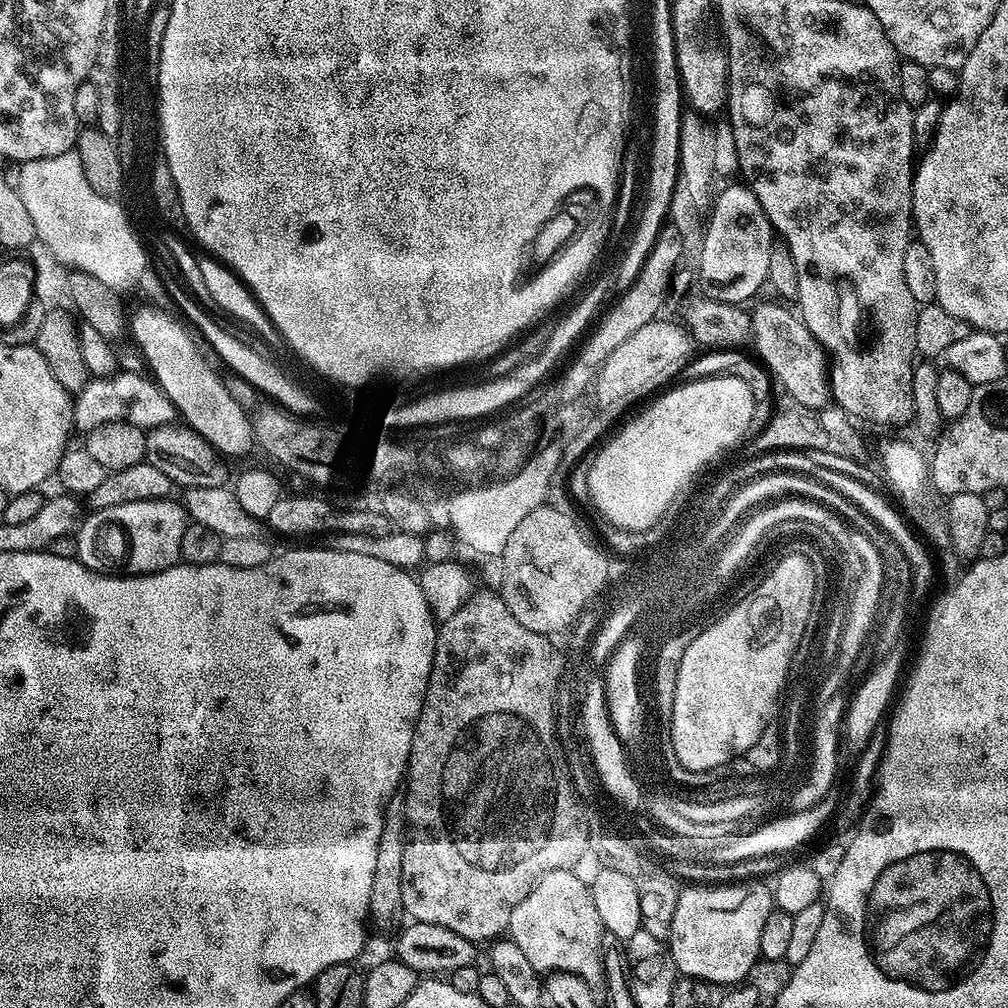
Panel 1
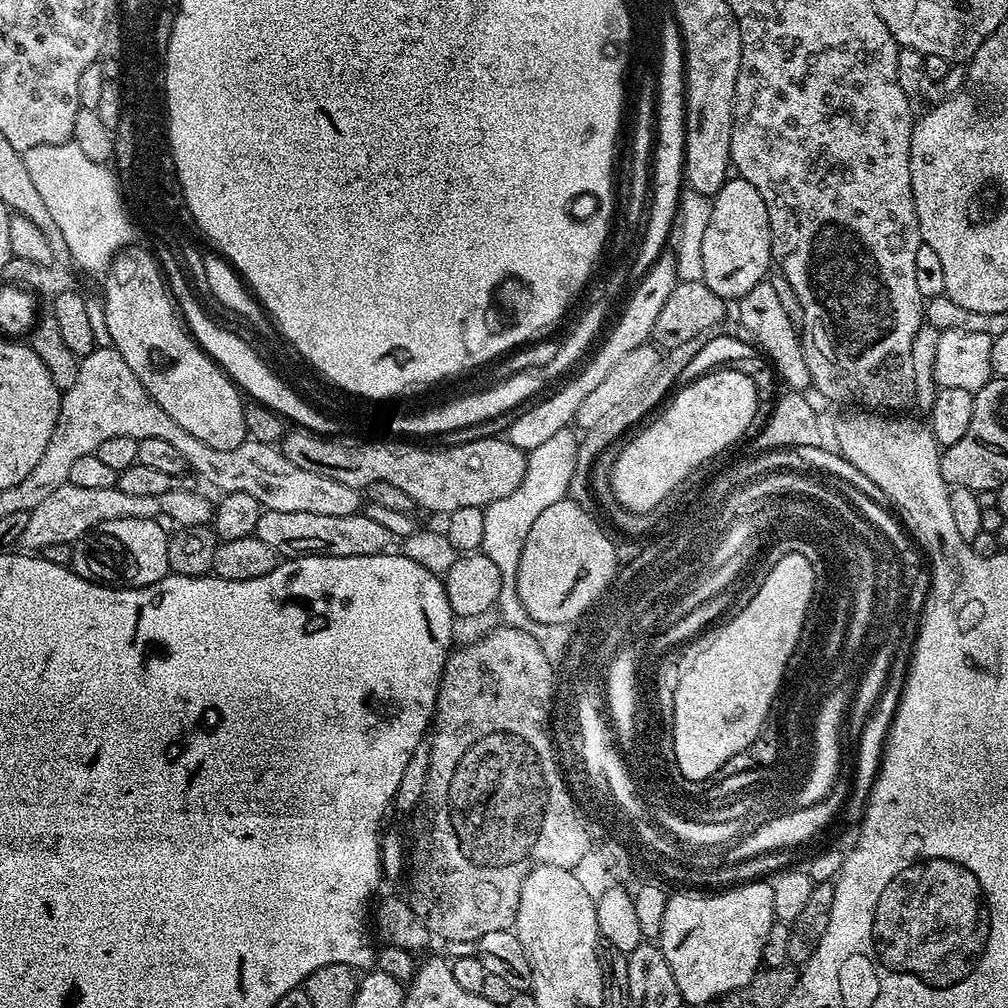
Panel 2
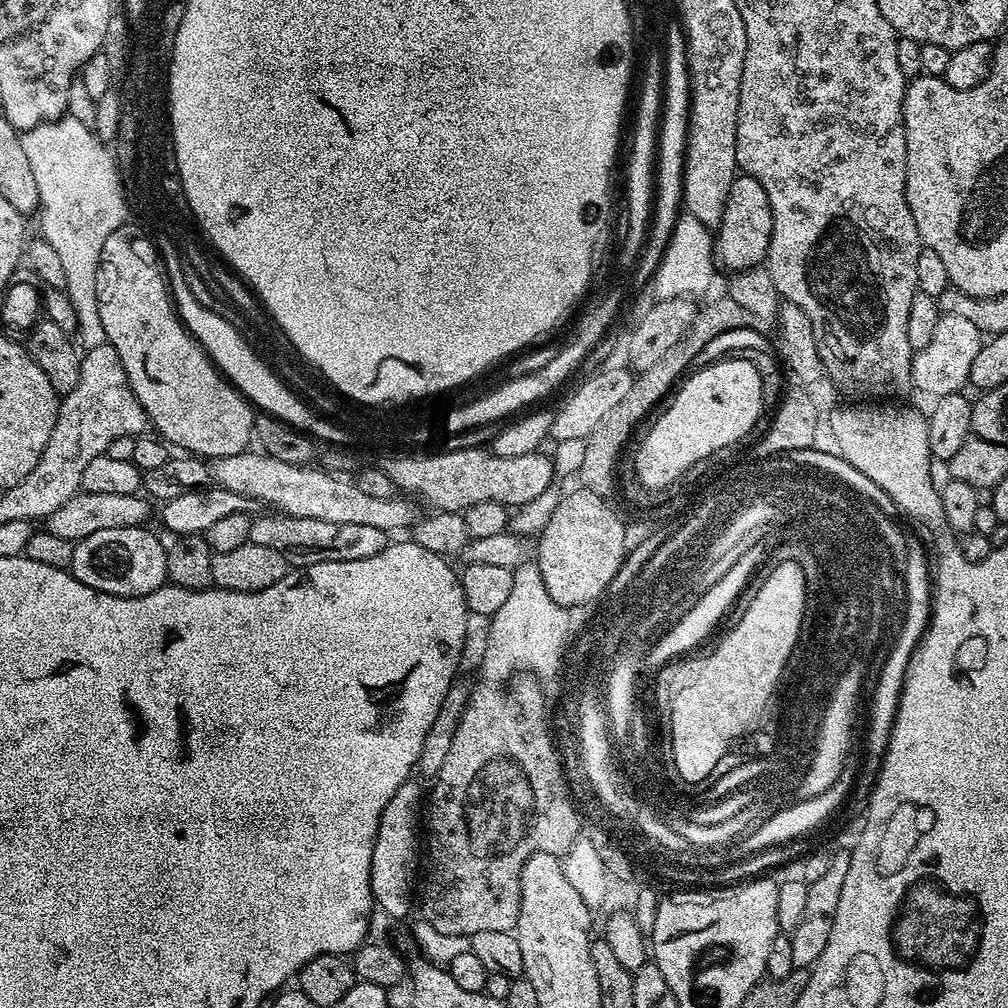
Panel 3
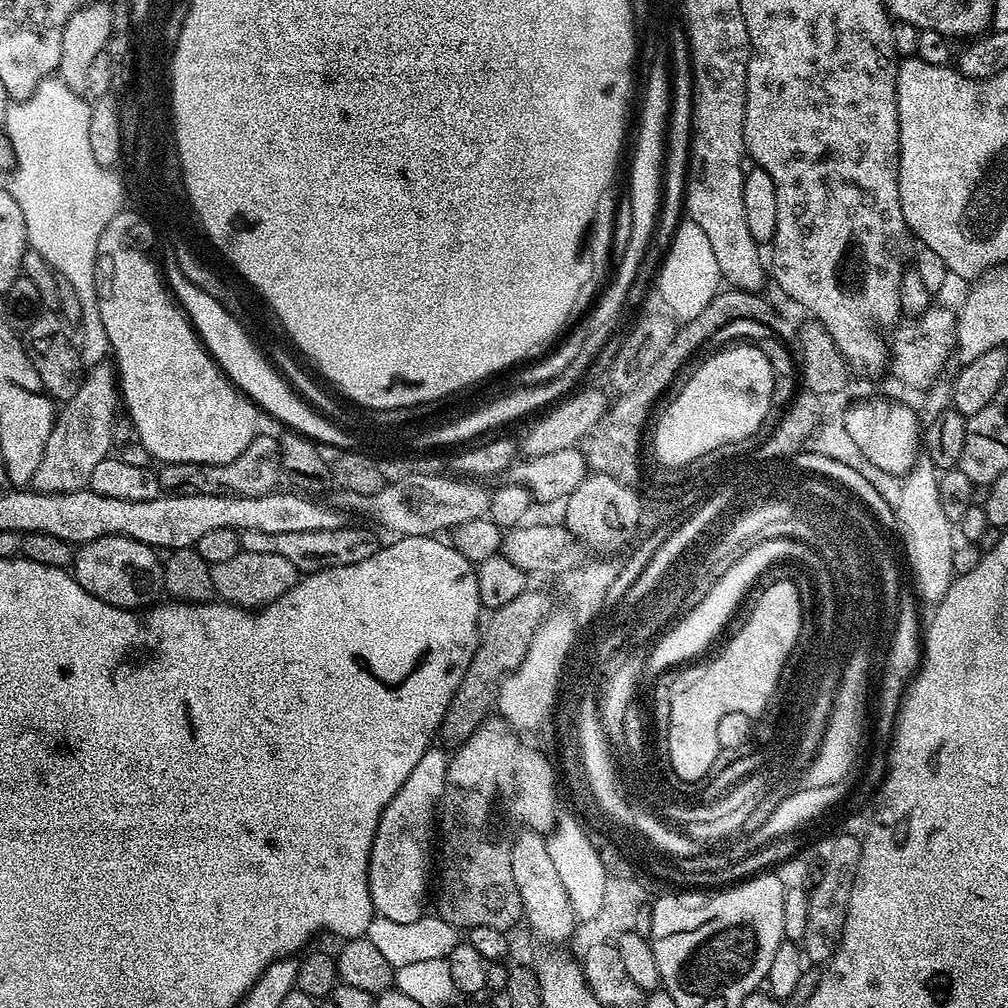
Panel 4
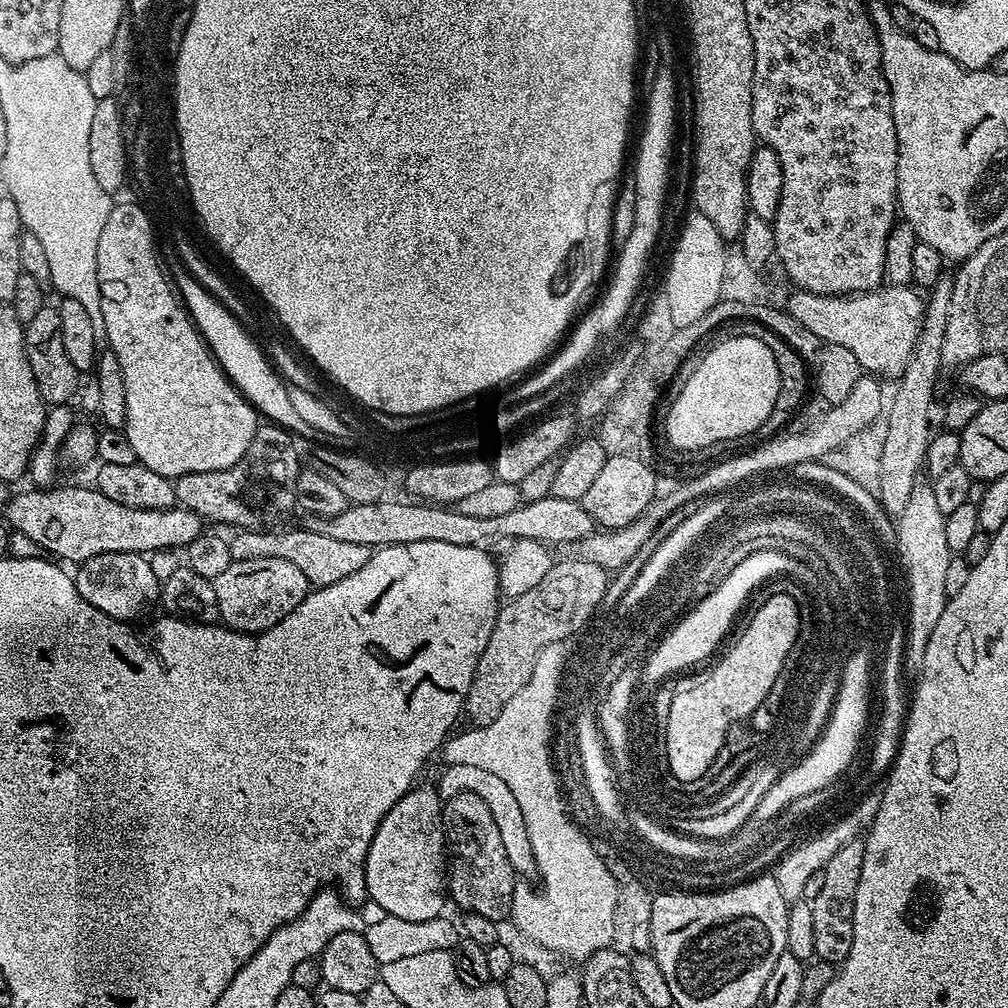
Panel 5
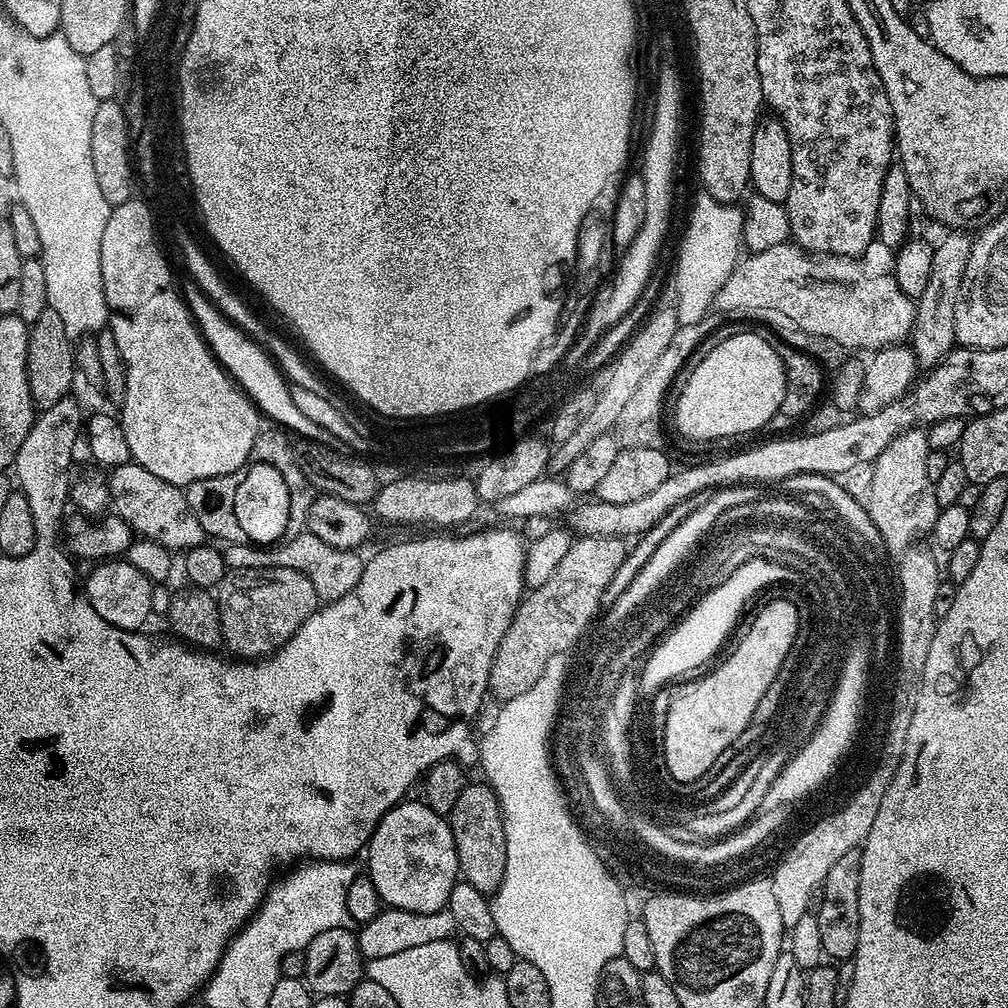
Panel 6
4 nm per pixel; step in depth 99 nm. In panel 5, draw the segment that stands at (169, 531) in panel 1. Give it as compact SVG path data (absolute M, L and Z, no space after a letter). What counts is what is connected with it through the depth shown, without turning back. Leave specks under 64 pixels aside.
M138 552L126 554L98 554L94 558L83 561L74 572L76 589L90 606L102 610L102 614L110 614L115 620L139 621L139 616L153 603L159 601L162 587L161 577L156 577L147 555Z

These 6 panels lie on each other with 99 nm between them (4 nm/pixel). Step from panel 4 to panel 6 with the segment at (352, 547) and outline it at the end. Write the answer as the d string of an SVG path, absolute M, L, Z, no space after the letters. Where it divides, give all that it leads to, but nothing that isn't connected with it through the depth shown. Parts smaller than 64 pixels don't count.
M307 530L289 535L283 542L275 546L257 546L254 544L225 543L222 548L224 564L228 570L250 570L251 568L285 568L298 570L310 578L310 586L314 586L316 599L320 602L331 602L350 594L354 586L362 578L366 560L359 551L350 548L335 548L322 542L322 538L314 538Z

